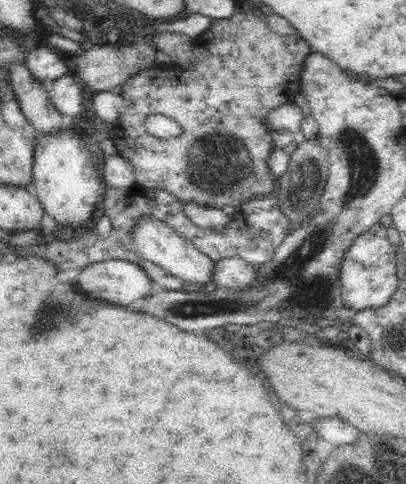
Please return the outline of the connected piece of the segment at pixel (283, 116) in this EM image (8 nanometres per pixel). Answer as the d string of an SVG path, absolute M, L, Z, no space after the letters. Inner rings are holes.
M293 102L282 104L274 108L262 119L264 127L270 131L289 130L293 134L294 142L299 145L305 141L304 134L300 131L300 122L304 114Z

